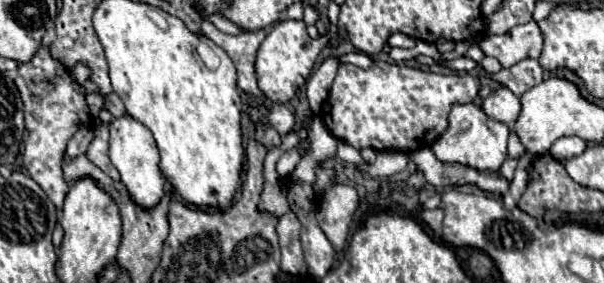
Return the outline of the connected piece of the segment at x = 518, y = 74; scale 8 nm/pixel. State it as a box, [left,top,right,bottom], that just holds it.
[488,58,543,96]

